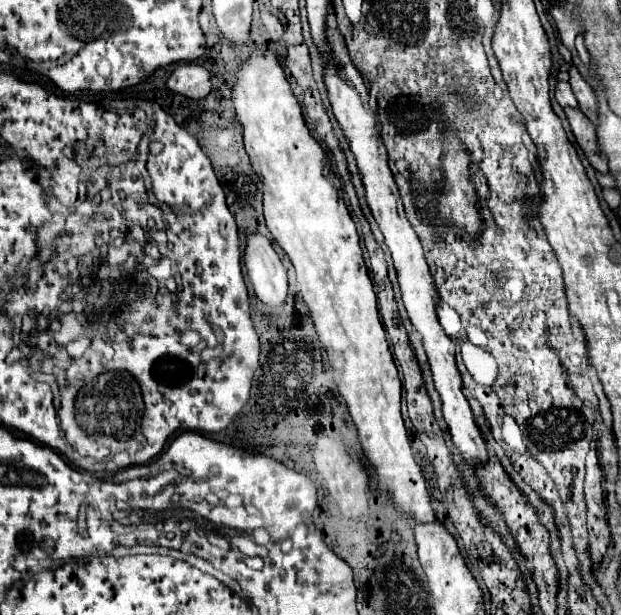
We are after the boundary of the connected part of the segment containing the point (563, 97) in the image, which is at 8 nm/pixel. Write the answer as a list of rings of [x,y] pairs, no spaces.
[[[559,81],[559,83],[557,83],[555,99],[557,99],[557,103],[559,103],[561,107],[577,107],[577,99],[573,97],[571,85],[565,83],[565,81]]]

